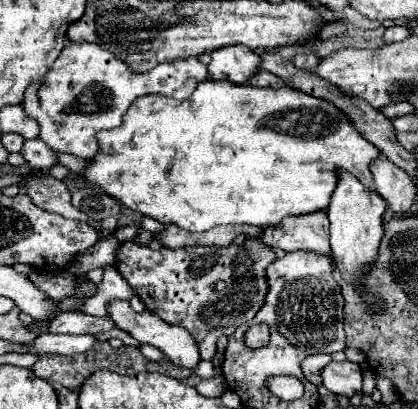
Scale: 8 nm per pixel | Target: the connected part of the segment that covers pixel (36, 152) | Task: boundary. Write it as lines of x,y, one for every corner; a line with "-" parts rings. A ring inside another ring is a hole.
40,139
24,141
24,147
22,147
20,155
24,157
24,161
32,169
48,171
56,163
56,153
52,153
52,149
48,149
48,145
44,145
44,141
40,141

